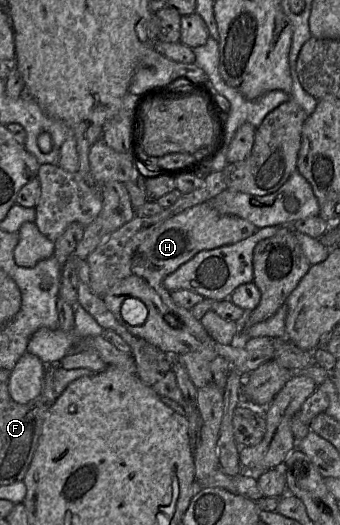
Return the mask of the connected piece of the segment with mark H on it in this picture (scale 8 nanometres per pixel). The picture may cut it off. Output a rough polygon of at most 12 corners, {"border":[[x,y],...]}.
{"border":[[209,201],[169,218],[132,257],[132,274],[201,343],[213,339],[163,280],[198,252],[256,230]]}

